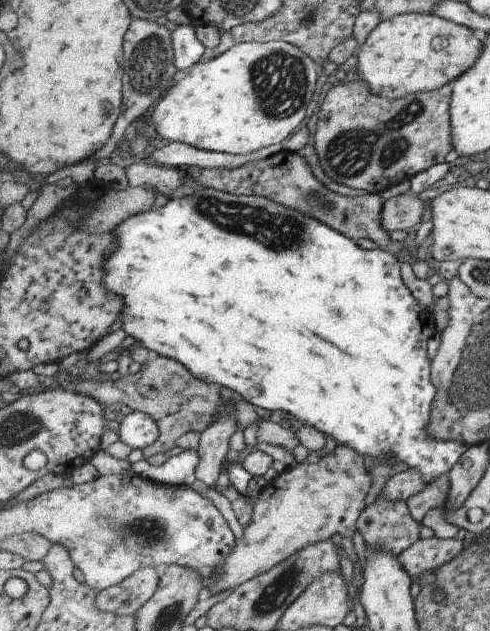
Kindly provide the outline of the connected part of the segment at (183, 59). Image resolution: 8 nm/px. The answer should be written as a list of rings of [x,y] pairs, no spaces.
[[[181,25],[171,32],[173,47],[175,47],[175,66],[181,73],[193,68],[201,61],[205,47],[196,35],[196,29],[191,25]]]

